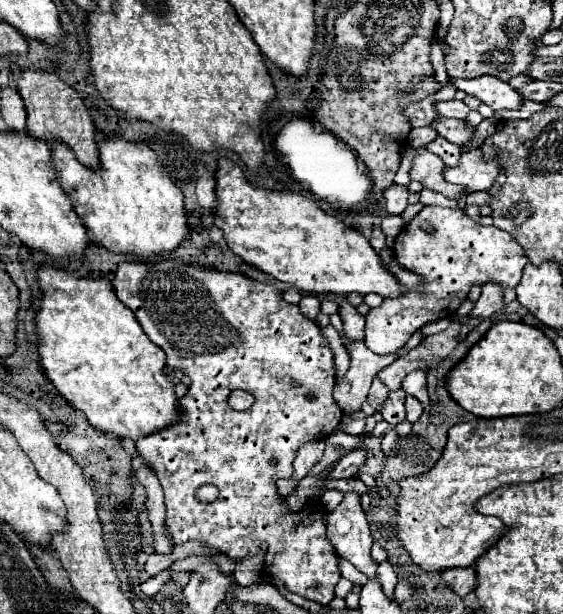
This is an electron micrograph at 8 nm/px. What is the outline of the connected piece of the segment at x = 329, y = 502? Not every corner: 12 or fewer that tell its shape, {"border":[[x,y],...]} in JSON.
{"border":[[332,489],[321,496],[326,510],[333,511],[345,493]]}

